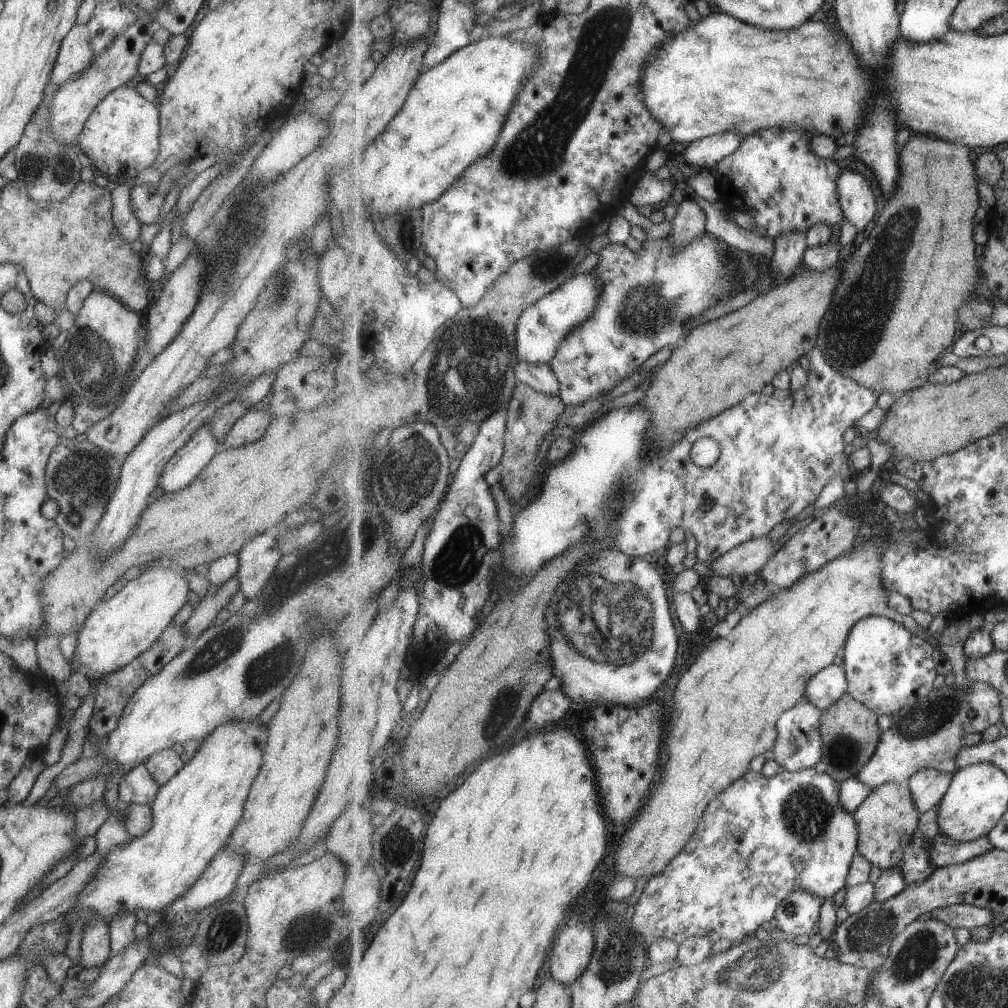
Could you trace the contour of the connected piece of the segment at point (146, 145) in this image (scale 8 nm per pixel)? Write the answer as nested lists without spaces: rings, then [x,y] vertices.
[[[129,83],[114,88],[100,100],[84,120],[76,136],[78,149],[90,160],[94,172],[105,175],[113,184],[131,182],[133,177],[150,166],[158,151],[158,109],[155,102],[149,102],[135,91],[135,84]]]

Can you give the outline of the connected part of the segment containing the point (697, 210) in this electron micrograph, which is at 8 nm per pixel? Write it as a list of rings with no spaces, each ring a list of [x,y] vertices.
[[[694,199],[680,200],[677,214],[672,219],[672,230],[669,237],[672,238],[672,245],[678,249],[686,247],[696,236],[705,231],[707,214]]]

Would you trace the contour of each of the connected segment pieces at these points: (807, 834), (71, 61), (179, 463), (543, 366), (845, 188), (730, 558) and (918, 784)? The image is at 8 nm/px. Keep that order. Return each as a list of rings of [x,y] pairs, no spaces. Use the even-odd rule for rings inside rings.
[[[814,767],[801,769],[800,771],[783,771],[781,774],[766,777],[758,772],[749,772],[747,776],[739,778],[737,784],[721,792],[721,796],[706,808],[698,827],[686,847],[661,871],[648,881],[639,900],[635,904],[635,912],[631,918],[635,930],[646,938],[646,943],[667,937],[681,944],[691,937],[708,938],[712,943],[727,938],[731,944],[739,944],[753,934],[757,934],[758,928],[775,918],[778,906],[795,891],[809,891],[820,896],[823,900],[835,896],[841,888],[847,888],[847,875],[849,874],[854,856],[857,855],[860,841],[858,820],[854,812],[849,812],[840,799],[842,783],[833,780],[829,774],[817,772]]]
[[[75,23],[61,39],[60,47],[50,74],[50,80],[59,86],[78,70],[87,68],[94,58],[86,25]]]
[[[208,424],[200,426],[163,465],[156,486],[165,493],[185,488],[220,449]]]
[[[520,361],[516,364],[516,377],[539,392],[560,396],[560,382],[549,363]]]
[[[842,168],[837,184],[845,218],[856,233],[863,232],[877,214],[871,182],[861,172]]]
[[[767,536],[751,539],[746,543],[740,544],[738,547],[732,548],[729,552],[723,554],[718,559],[710,563],[712,574],[706,577],[709,580],[711,576],[730,577],[730,576],[754,576],[755,572],[762,571],[764,566],[772,559],[772,556],[781,548],[776,541],[769,541]]]
[[[934,768],[921,769],[908,781],[921,814],[939,806],[951,786],[954,775]]]

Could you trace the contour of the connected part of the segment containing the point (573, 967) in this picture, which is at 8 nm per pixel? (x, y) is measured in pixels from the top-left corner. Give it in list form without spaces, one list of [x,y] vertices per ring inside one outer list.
[[[581,921],[567,924],[553,946],[550,976],[571,986],[587,970],[595,947],[596,938],[592,927]]]

